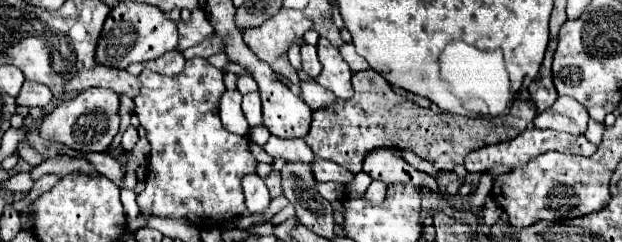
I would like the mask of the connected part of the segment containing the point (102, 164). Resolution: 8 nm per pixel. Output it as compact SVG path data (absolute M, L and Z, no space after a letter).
M82 153L82 157L88 159L100 175L108 177L110 181L114 181L120 189L124 187L124 175L126 175L126 173L124 173L122 165L120 165L116 159L112 159L112 157L106 155L106 153Z

